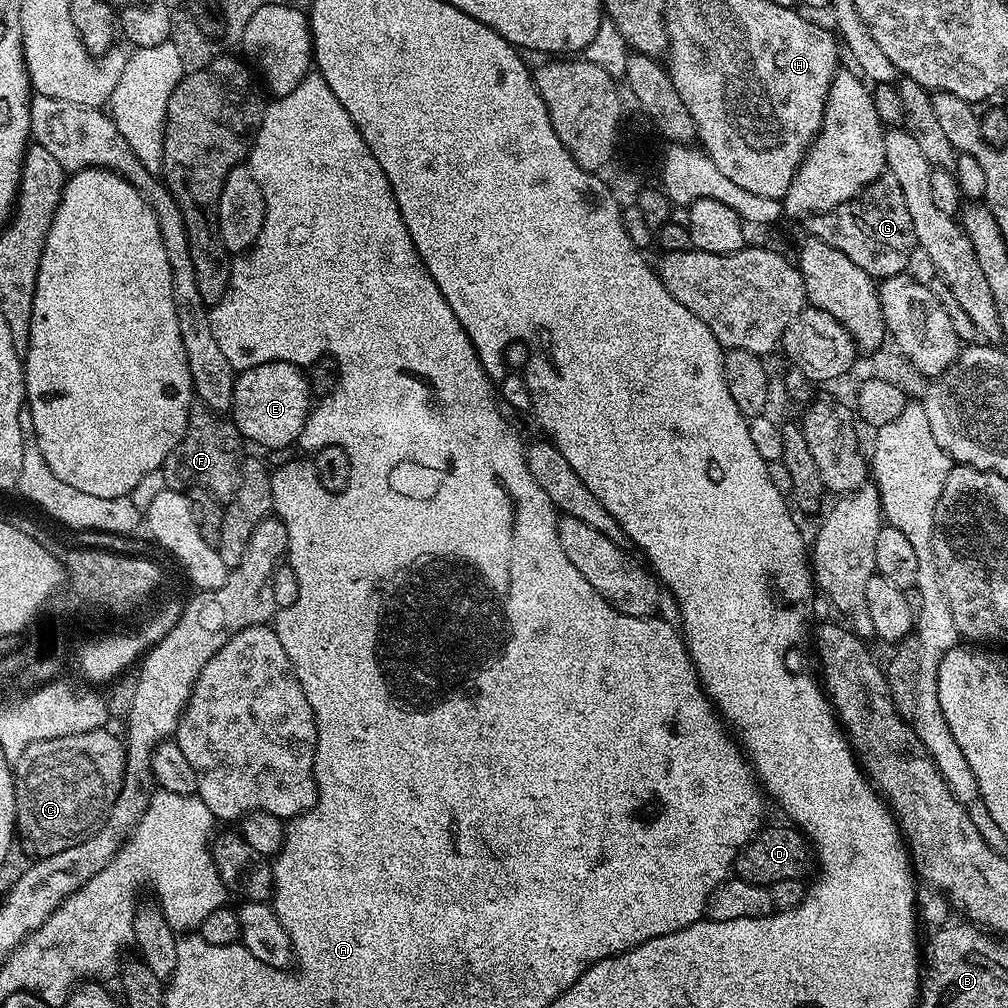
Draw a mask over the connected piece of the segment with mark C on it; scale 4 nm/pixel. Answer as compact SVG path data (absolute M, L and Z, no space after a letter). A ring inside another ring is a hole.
M107 727L95 728L89 732L82 734L70 734L62 738L50 738L49 740L39 740L30 746L26 746L26 750L22 750L22 754L14 761L14 779L16 782L16 832L18 833L18 844L29 852L29 857L43 858L50 854L62 854L62 850L70 850L70 846L78 846L87 836L92 835L100 829L100 825L104 823L104 819L108 816L108 811L116 805L116 799L124 786L124 746L125 741L120 740L114 733L108 732Z

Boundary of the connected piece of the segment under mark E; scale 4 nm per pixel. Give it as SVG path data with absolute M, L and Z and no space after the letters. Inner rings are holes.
M266 362L253 368L243 369L237 375L230 419L249 445L257 444L258 447L264 448L263 450L292 448L295 440L304 436L308 414L313 407L314 395L309 388L309 377L301 365L290 362Z

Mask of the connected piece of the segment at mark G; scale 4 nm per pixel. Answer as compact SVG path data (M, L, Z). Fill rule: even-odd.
M887 174L879 176L848 204L832 212L807 217L806 224L808 236L834 246L834 250L842 250L850 262L862 266L862 270L874 278L907 273L912 251L915 253L918 248L914 222L910 222L910 210L906 210L902 186L898 186L897 180Z

